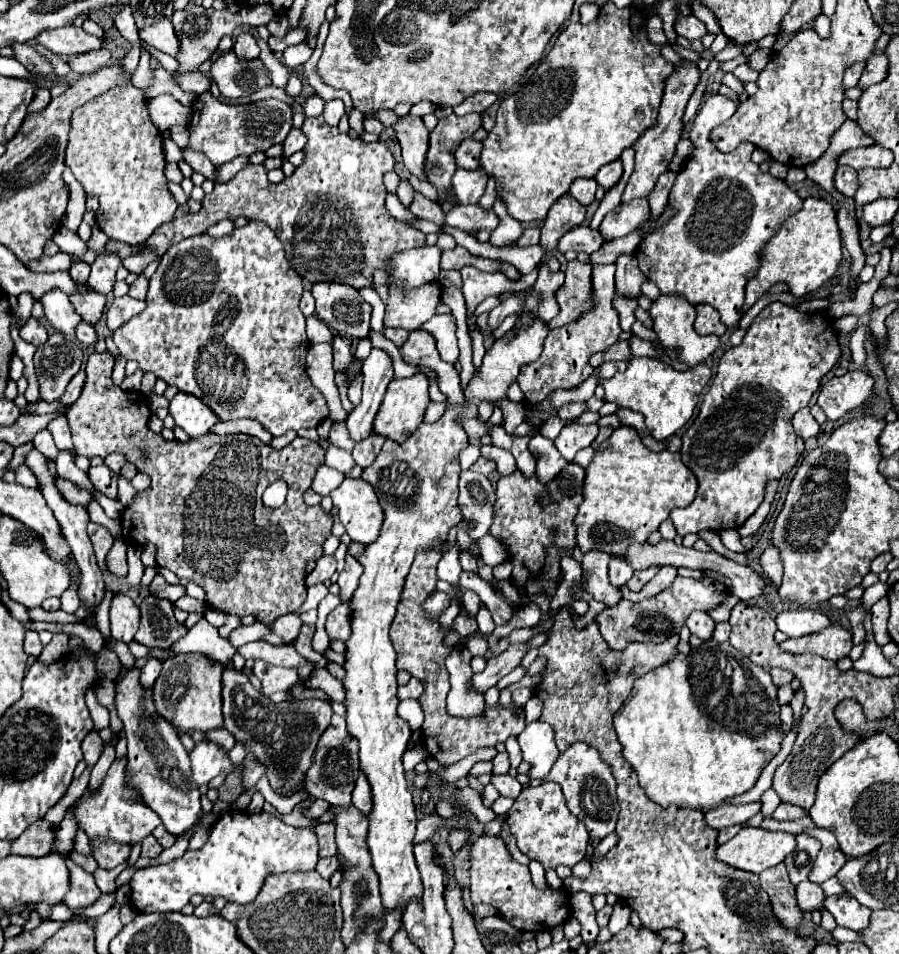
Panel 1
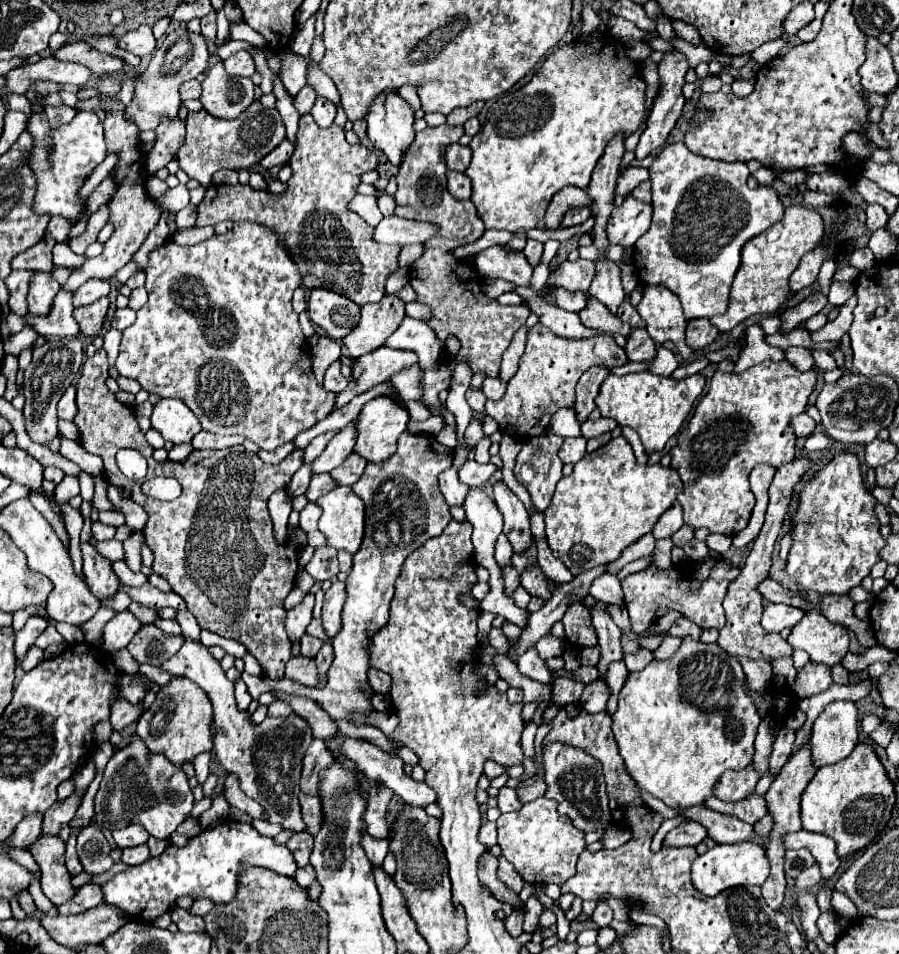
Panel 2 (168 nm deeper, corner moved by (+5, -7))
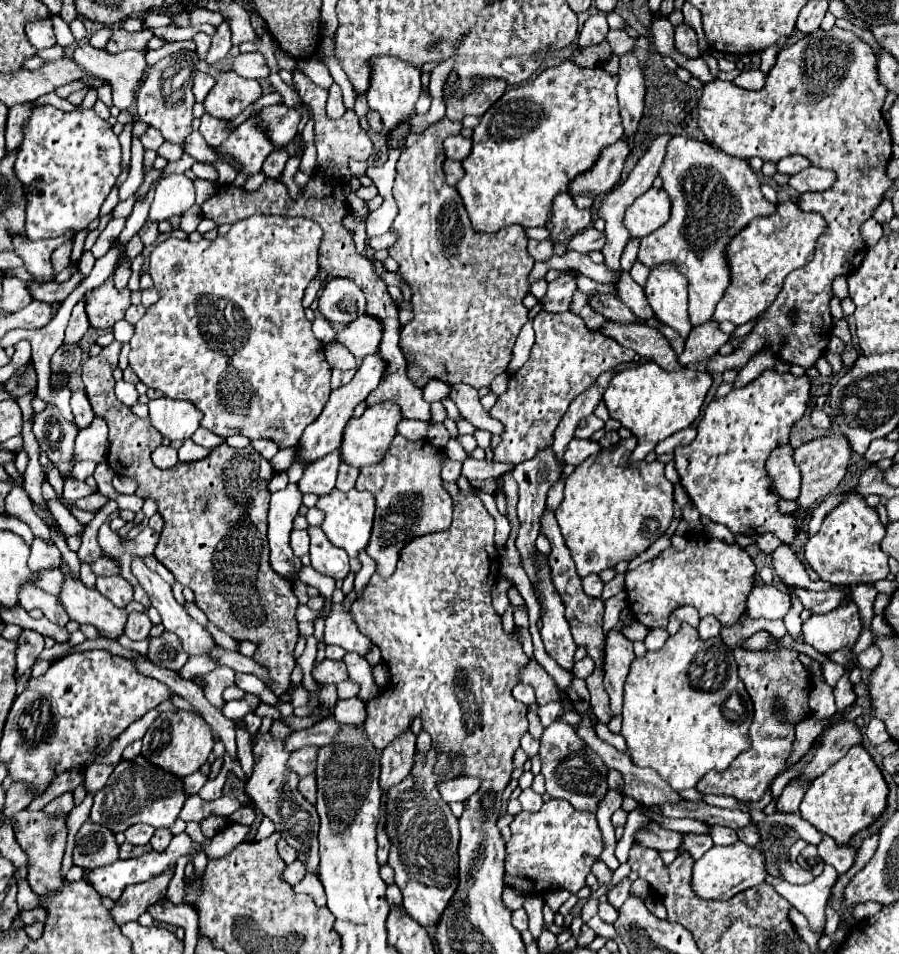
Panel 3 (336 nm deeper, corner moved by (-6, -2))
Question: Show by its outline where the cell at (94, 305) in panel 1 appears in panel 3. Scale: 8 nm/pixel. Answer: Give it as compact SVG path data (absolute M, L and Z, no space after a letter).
M112 278L86 294L86 314L94 328L112 328L130 306L130 290L118 292Z

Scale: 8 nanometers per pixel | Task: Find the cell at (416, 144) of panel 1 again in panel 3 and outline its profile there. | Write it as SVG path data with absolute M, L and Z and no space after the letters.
M374 58L374 78L370 82L370 90L366 94L368 106L370 110L376 110L382 116L382 132L380 136L384 140L388 140L390 132L402 124L408 122L410 116L416 110L416 102L420 98L420 68L418 66L410 66L398 58Z

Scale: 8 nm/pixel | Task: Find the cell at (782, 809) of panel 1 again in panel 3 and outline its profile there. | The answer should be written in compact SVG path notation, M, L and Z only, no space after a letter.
M748 824L738 830L738 838L750 846L756 846L760 842L760 828L756 824Z

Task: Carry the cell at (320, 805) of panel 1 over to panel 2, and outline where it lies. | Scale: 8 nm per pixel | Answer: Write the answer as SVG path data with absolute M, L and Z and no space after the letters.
M254 819L252 825L260 834L268 837L275 837L283 829L279 824L266 823L262 819Z

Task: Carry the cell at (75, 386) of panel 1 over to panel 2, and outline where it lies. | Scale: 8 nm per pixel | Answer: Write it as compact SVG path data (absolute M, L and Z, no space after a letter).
M69 387L69 389L63 393L63 397L59 399L57 413L59 413L59 419L65 419L65 421L73 421L73 419L75 419L75 415L77 415L75 387Z

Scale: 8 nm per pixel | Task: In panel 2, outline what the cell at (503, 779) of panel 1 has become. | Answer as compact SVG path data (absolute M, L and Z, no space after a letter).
M501 787L499 789L499 809L501 813L509 813L509 811L519 811L519 807L523 807L523 803L517 799L517 793L515 789L509 789L509 787Z

